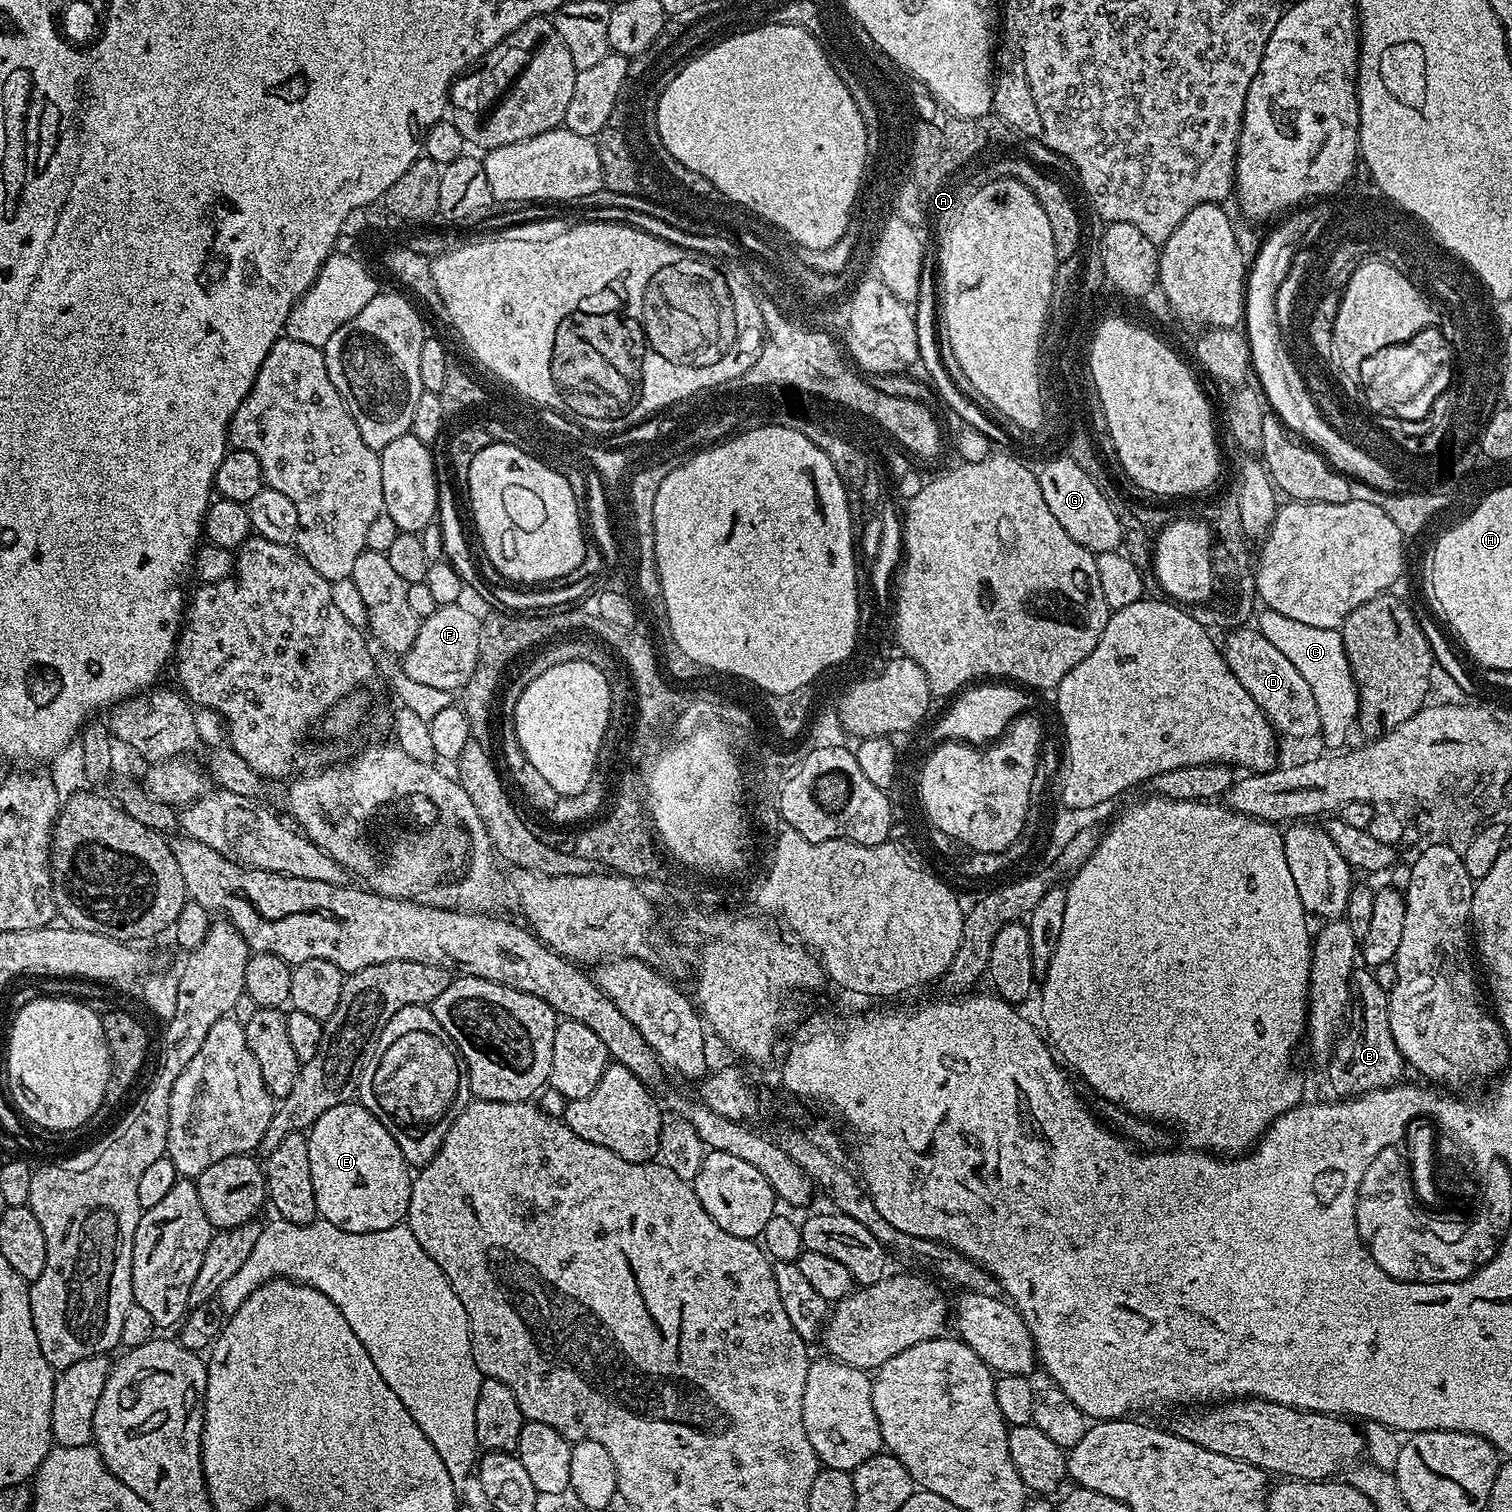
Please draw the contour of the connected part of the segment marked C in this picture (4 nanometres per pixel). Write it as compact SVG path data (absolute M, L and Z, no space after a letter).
M1267 610L1261 611L1258 630L1298 669L1298 674L1306 678L1310 690L1314 694L1314 702L1318 702L1320 715L1320 731L1325 749L1340 750L1348 740L1348 731L1357 727L1359 714L1359 690L1352 668L1347 660L1341 633L1334 628L1306 626L1306 622L1298 622L1295 618L1286 618L1286 614L1278 614Z

